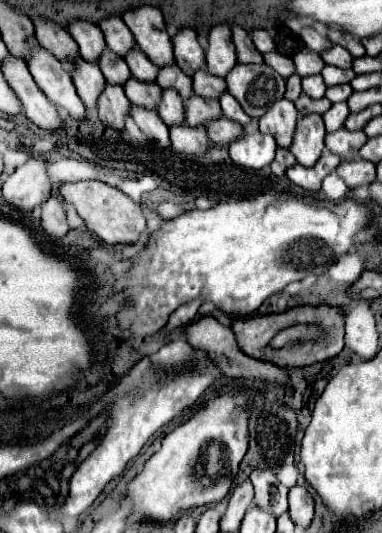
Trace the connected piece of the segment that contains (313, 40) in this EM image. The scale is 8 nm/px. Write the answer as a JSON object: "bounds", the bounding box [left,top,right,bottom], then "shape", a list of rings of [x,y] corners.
{"bounds":[301,28,333,54],"shape":[[[303,28],[303,30],[301,30],[301,38],[303,38],[305,46],[307,46],[309,50],[317,52],[317,54],[333,46],[333,44],[331,44],[331,42],[329,42],[325,36],[321,36],[319,32],[315,32],[313,28]]]}

